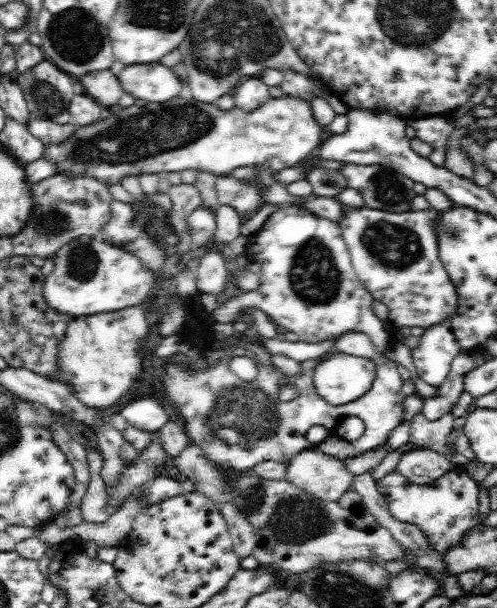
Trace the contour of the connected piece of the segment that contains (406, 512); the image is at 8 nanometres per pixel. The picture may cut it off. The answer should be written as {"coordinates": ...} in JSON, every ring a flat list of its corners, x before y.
{"coordinates":[[453,467,447,475,439,477,431,485,413,485,397,471,385,475,381,481,377,481,379,493,389,501,389,513,395,519,415,523,423,529,429,545,441,553,445,553,449,547,461,541,461,537,477,527,479,521,479,487,481,483,467,477,467,469]]}

